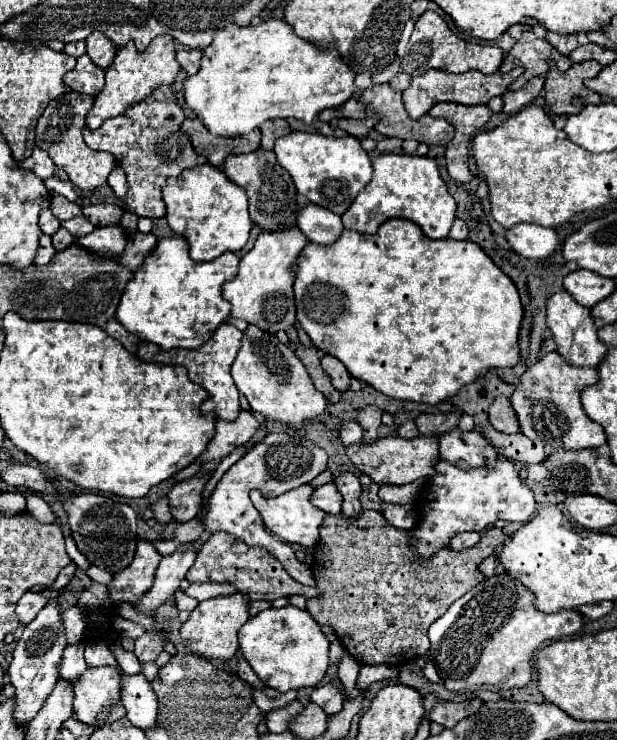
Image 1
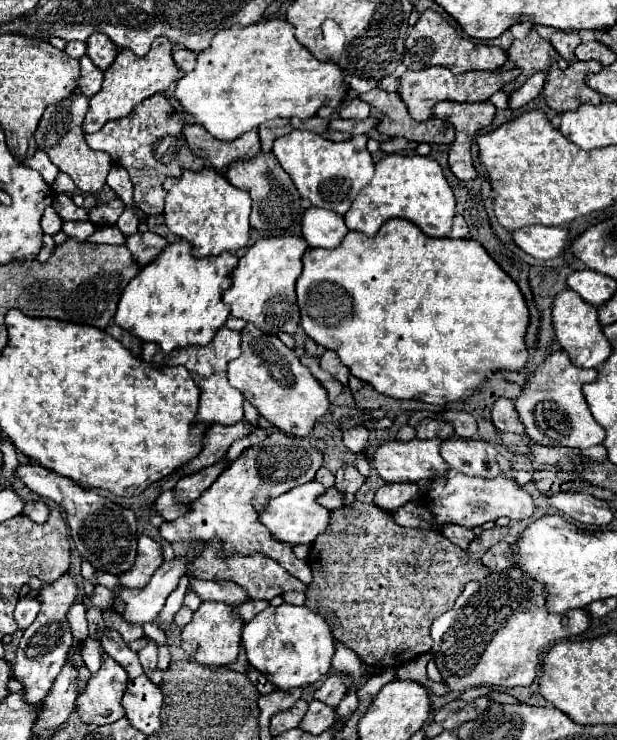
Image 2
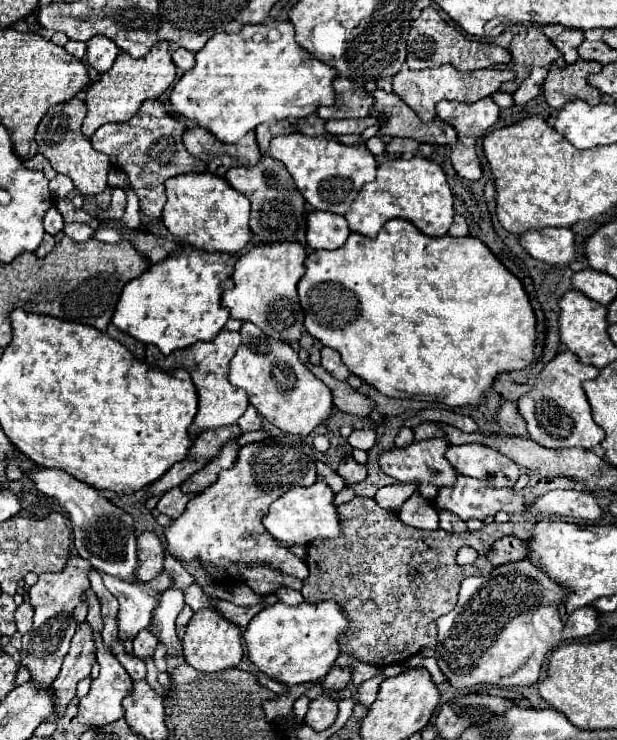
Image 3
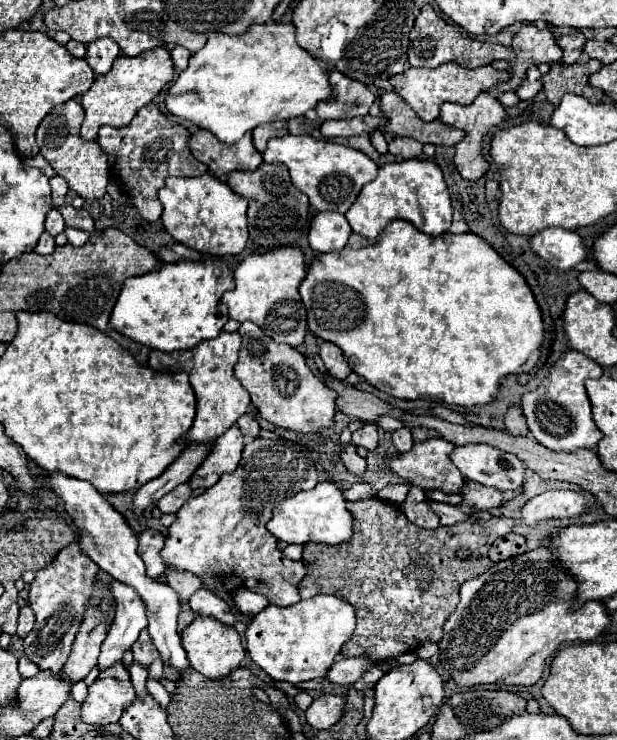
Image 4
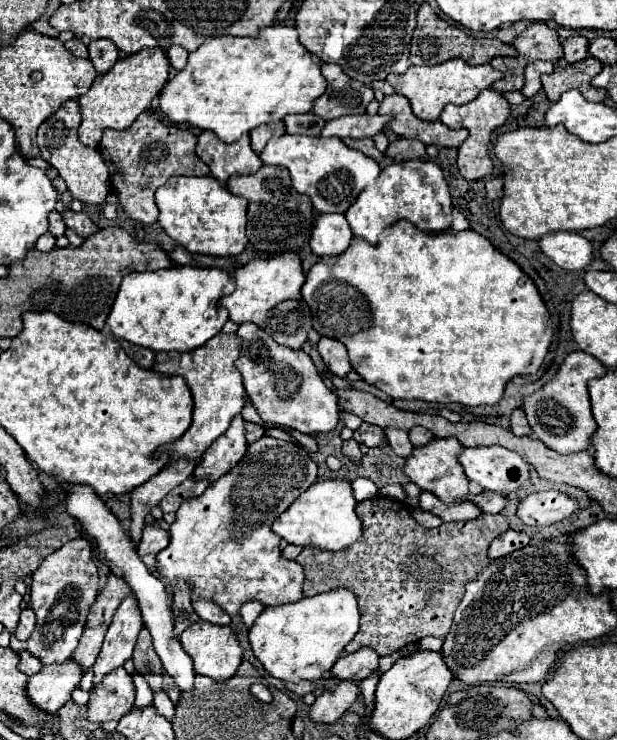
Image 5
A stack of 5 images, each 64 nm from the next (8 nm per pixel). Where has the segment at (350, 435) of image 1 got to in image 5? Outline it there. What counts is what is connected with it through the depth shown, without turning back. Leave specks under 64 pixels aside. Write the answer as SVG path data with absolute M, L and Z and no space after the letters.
M362 424L358 430L354 430L354 440L358 444L366 444L368 448L374 448L382 442L382 436L384 436L384 430L380 426L374 426L374 424Z

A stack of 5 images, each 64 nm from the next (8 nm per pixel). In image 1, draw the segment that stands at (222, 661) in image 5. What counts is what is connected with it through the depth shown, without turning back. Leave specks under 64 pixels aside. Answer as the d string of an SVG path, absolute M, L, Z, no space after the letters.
M242 592L200 602L196 606L196 610L190 614L190 618L180 628L180 636L182 636L184 646L198 656L230 660L238 650L238 630L250 618L248 610L250 610L250 598Z

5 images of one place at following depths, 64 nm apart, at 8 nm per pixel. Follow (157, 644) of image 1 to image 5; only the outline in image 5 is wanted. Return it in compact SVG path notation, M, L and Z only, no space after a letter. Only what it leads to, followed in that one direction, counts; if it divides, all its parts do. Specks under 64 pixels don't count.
M164 690L154 692L154 706L156 706L156 710L162 716L166 716L168 720L172 720L172 716L174 716L174 704L172 704L172 700L168 698L168 694Z

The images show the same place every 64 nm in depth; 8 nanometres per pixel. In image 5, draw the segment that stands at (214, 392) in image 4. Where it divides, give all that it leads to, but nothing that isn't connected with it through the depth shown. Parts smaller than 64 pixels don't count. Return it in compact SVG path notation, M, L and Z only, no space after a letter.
M220 332L196 350L190 350L190 352L158 352L154 356L152 370L160 372L160 374L168 374L168 376L170 374L184 376L190 390L192 390L192 396L194 396L192 426L184 432L184 436L180 440L170 444L168 448L162 448L164 452L170 454L168 464L174 464L174 460L182 458L182 456L186 456L188 460L200 462L206 448L218 436L222 436L228 430L232 418L242 412L242 408L246 404L246 390L242 386L242 376L234 366L238 354L240 354L240 338L236 334Z

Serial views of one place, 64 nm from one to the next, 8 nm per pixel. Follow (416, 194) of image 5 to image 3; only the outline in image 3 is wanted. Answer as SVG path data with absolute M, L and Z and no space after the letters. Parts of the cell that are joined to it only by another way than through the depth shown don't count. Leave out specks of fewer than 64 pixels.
M416 154L410 160L386 160L378 166L376 178L360 190L358 198L352 202L344 218L352 232L364 234L368 238L374 238L378 230L392 218L404 218L412 222L426 236L446 236L448 228L454 222L452 190L446 182L442 168L434 160L424 158L422 154Z

